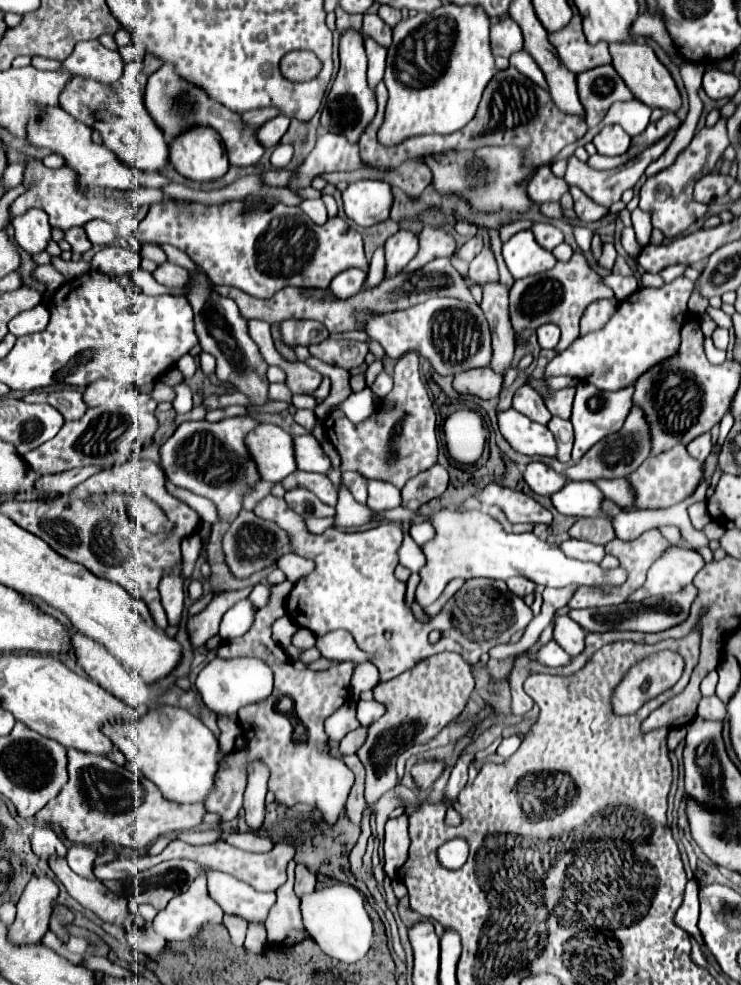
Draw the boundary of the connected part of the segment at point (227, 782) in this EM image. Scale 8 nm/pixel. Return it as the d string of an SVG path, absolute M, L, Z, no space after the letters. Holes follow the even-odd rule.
M288 581L274 585L270 589L270 597L274 597L274 605L262 607L254 615L254 623L242 637L236 637L232 641L224 641L218 649L218 657L256 657L268 663L268 667L274 673L274 691L258 703L244 705L238 711L238 719L242 725L242 733L246 739L246 747L242 751L232 751L220 761L218 773L216 773L216 787L206 799L206 809L220 813L222 821L230 821L238 815L244 801L244 789L246 789L246 777L248 777L248 765L252 761L262 761L270 769L270 781L268 791L275 795L275 801L286 806L296 803L306 803L312 807L318 807L324 813L324 821L334 823L346 805L348 791L354 783L354 773L346 767L346 763L330 753L328 737L324 733L324 721L338 711L348 695L350 695L350 677L354 663L338 663L332 665L326 671L296 671L288 659L288 655L282 651L282 647L272 639L272 623L286 615L286 597L290 593L292 585ZM280 697L290 697L294 707L288 713L280 713L276 709ZM296 725L304 725L306 739L298 741L294 739Z

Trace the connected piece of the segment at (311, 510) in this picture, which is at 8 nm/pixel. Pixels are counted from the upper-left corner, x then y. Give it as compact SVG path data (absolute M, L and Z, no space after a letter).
M296 487L292 491L286 491L284 501L288 503L288 507L298 513L300 517L332 517L334 509L328 507L326 503L322 503L312 491L304 489L304 487Z

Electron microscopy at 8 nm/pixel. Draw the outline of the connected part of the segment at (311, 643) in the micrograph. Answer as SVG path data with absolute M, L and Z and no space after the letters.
M299 627L292 638L292 643L299 648L309 649L315 646L316 637L310 630Z

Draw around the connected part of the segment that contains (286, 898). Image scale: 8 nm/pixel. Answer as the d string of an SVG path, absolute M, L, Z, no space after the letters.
M291 860L287 866L287 881L276 891L276 903L270 909L270 915L266 919L266 931L268 931L268 943L282 943L284 933L288 929L302 929L300 919L300 899L294 893L296 863Z

